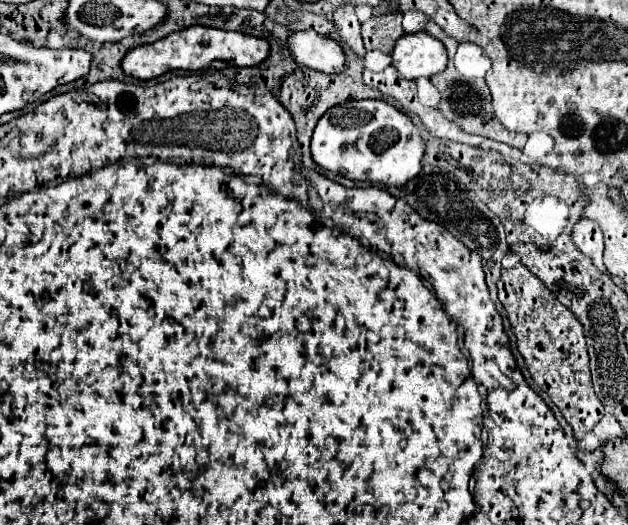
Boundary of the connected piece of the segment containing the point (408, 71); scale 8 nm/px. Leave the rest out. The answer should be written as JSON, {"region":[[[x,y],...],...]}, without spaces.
{"region":[[[427,32],[405,34],[393,50],[393,66],[407,80],[415,80],[419,76],[431,78],[439,74],[447,66],[447,50],[445,46],[429,36]]]}

